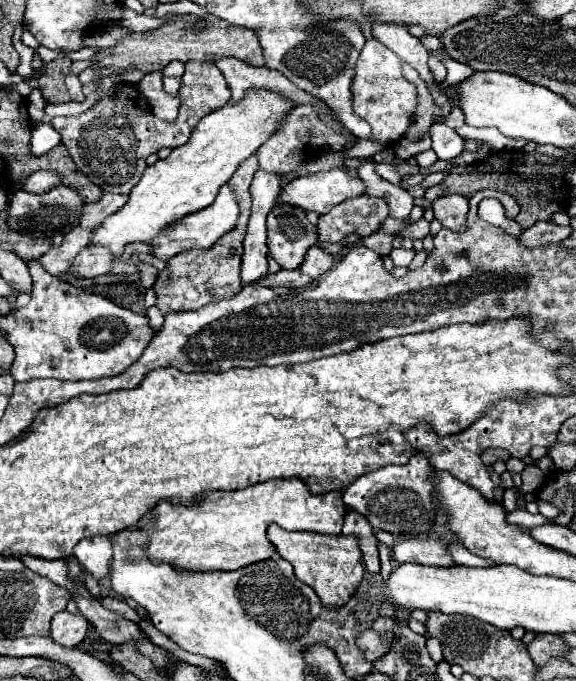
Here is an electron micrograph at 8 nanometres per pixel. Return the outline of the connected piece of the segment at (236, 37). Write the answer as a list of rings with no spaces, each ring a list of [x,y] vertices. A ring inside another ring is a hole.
[[[176,16],[172,22],[166,22],[158,30],[144,32],[144,34],[128,34],[118,46],[100,50],[92,60],[74,62],[72,72],[80,74],[88,64],[98,62],[100,66],[116,66],[116,68],[140,68],[142,72],[152,72],[164,68],[172,60],[188,62],[188,60],[216,60],[216,56],[236,56],[238,60],[244,60],[252,66],[262,66],[264,56],[262,48],[256,40],[256,34],[244,26],[230,26],[226,20],[220,20],[216,16],[204,18],[208,26],[202,32],[194,32],[192,24],[198,22],[198,16]]]

